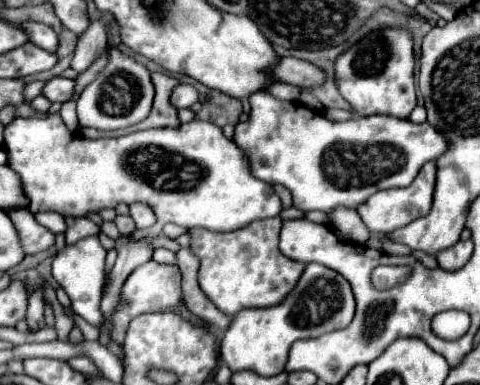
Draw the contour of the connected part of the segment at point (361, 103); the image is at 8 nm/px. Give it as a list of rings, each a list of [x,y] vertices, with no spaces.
[[[383,29],[369,33],[335,61],[337,87],[355,115],[393,115],[407,119],[417,105],[413,85],[413,37],[403,29]]]

